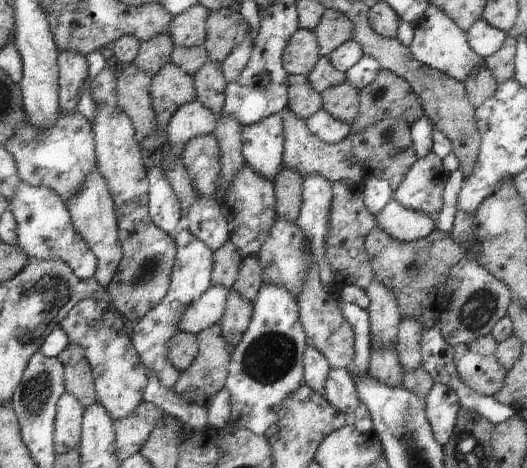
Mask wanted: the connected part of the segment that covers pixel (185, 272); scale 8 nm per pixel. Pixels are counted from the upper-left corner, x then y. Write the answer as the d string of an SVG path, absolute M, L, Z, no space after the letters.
M182 230L175 238L176 257L170 278L168 293L161 304L152 308L142 319L132 323L129 338L145 369L150 370L164 388L173 388L182 375L166 358L166 344L176 334L178 320L186 310L186 304L198 300L212 285L213 251L204 242L194 237L188 230Z

